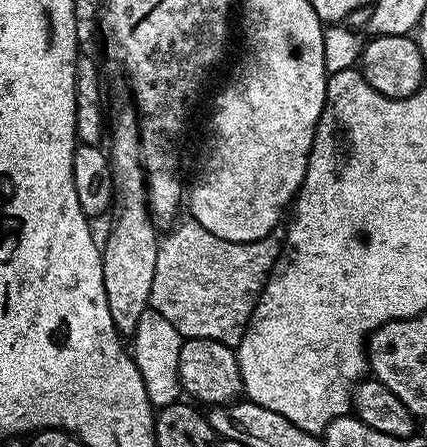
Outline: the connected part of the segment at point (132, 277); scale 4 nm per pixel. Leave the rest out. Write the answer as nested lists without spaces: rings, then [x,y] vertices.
[[[133,104],[118,105],[108,117],[108,139],[110,135],[110,184],[112,186],[112,214],[114,226],[106,233],[106,242],[101,242],[102,266],[104,267],[104,295],[108,295],[108,311],[112,311],[112,323],[123,338],[133,338],[140,315],[150,308],[152,279],[155,278],[156,255],[160,240],[160,229],[150,216],[150,203],[146,192],[146,167],[142,163],[142,130],[137,109]]]

